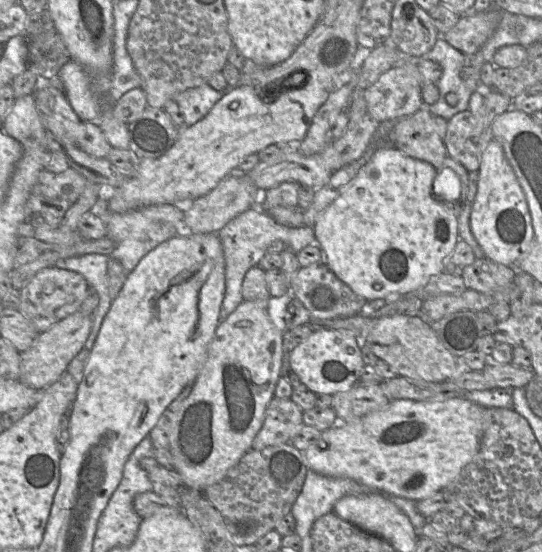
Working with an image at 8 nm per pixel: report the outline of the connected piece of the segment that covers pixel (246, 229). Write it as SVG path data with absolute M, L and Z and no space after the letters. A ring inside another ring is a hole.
M260 207L251 208L228 222L218 233L221 240L225 259L225 294L220 310L220 322L225 320L243 301L242 283L247 271L257 266L267 252L268 246L274 240L282 240L295 253L308 245L318 246L315 243L314 227L287 227L277 223L267 212Z

